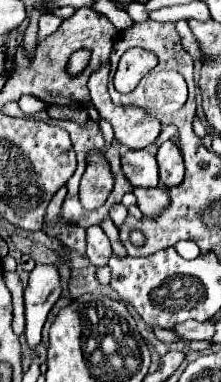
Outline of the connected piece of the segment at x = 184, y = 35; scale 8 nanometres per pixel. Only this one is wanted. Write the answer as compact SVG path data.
M179 20L175 23L175 28L180 35L184 49L190 54L193 60L201 61L203 56L199 48L199 44L192 34L186 20Z

